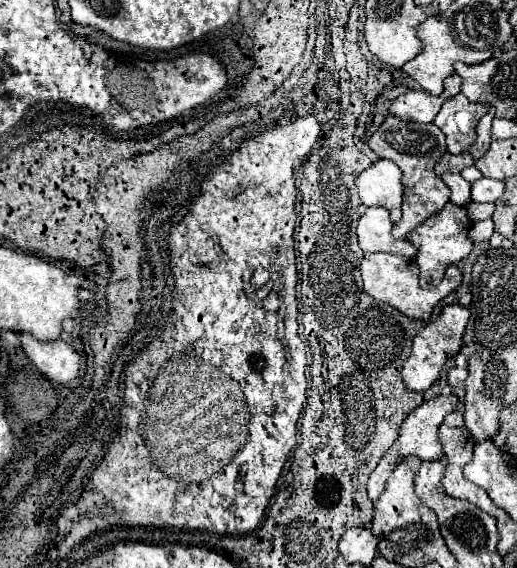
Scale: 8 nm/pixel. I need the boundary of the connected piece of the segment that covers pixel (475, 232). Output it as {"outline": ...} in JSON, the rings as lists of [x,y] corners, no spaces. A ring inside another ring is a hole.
{"outline":[[[488,218],[484,222],[476,222],[472,228],[470,228],[470,238],[474,242],[478,240],[490,240],[490,236],[494,234],[494,222]]]}

